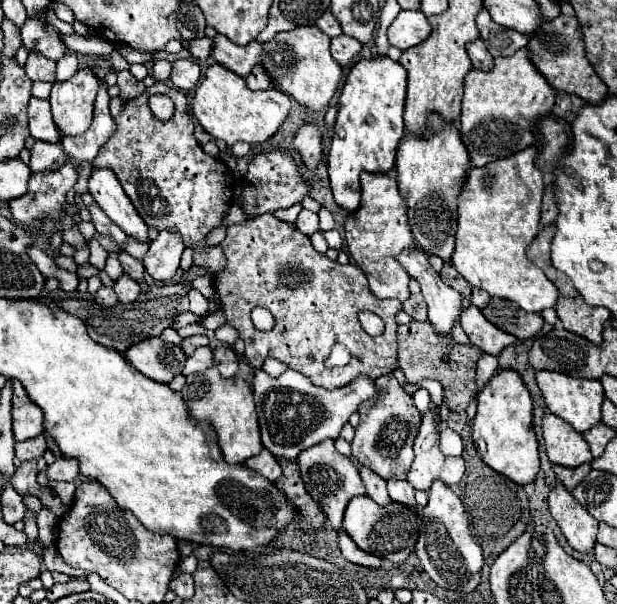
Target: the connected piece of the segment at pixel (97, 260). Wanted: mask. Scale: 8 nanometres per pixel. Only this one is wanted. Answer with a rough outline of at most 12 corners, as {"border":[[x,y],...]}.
{"border":[[93,238],[89,264],[103,270],[105,248]]}

